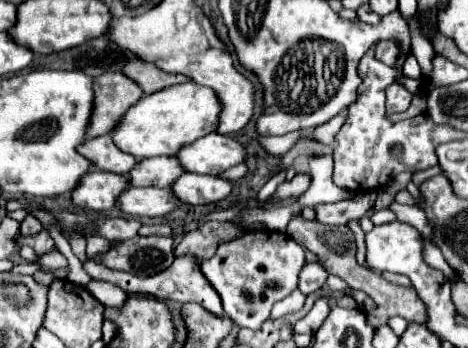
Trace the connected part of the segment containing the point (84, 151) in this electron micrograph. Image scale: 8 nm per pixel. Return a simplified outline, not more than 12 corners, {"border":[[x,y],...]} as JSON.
{"border":[[110,135],[88,139],[76,151],[100,171],[126,175],[136,157]]}

